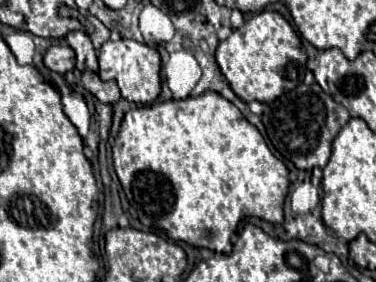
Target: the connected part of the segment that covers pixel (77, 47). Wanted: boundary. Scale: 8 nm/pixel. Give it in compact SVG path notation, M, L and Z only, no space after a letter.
M72 31L66 35L66 43L74 49L76 53L76 71L98 71L98 61L96 61L96 51L92 47L90 37L84 31Z

